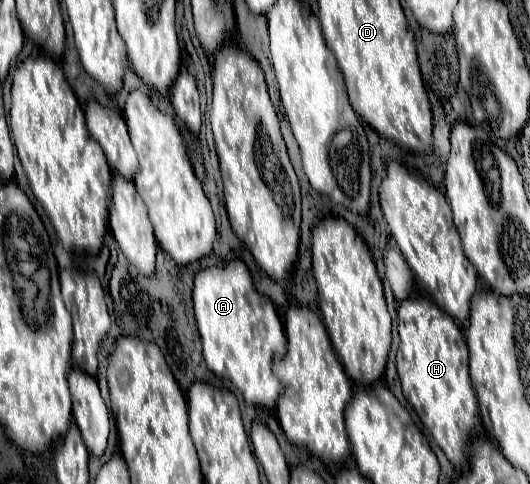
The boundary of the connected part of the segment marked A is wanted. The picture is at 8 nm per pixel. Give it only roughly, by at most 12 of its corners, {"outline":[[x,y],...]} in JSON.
{"outline":[[243,260],[195,274],[203,356],[273,408],[285,332]]}

